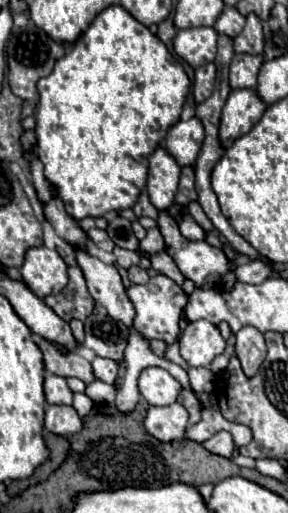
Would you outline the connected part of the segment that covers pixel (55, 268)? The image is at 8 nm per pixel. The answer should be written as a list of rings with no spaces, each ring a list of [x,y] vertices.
[[[46,246],[26,250],[26,260],[20,266],[20,274],[38,298],[58,294],[68,282],[64,260],[56,250],[48,250]]]

